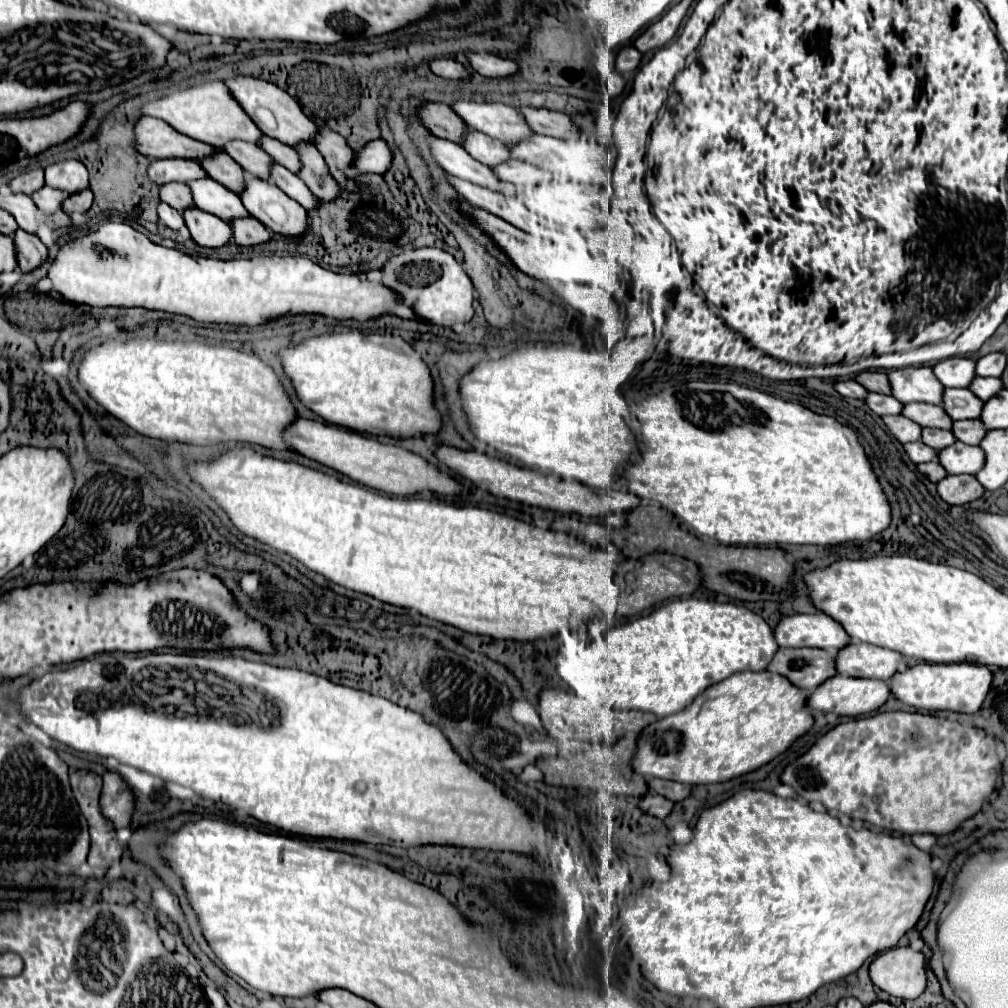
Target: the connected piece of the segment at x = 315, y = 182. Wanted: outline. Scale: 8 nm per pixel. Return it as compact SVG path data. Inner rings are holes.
M300 146L296 148L296 152L302 160L302 172L298 172L298 176L306 182L306 186L310 186L310 190L314 190L314 194L320 196L320 200L336 200L340 188L328 172L322 154L312 146Z

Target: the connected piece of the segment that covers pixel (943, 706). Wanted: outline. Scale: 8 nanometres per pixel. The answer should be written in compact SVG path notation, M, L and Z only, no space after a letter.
M916 664L898 672L890 690L892 696L908 706L922 710L952 710L952 712L978 712L984 698L992 688L992 670L974 664Z

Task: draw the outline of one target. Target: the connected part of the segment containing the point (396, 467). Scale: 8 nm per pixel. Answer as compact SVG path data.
M300 418L288 426L284 438L302 456L312 458L324 466L330 466L330 468L338 470L340 474L352 478L354 482L364 484L374 490L380 490L380 492L386 492L390 496L414 496L424 490L434 492L434 494L442 494L442 496L450 496L450 494L456 496L456 494L466 492L464 484L454 480L450 474L442 472L436 464L428 462L426 458L422 458L414 452L408 452L400 446L382 444L378 440L366 438L362 434L338 428L338 426Z

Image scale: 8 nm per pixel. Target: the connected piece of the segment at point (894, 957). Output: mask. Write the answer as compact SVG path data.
M890 948L874 958L870 964L870 978L890 996L914 1000L928 984L926 958L912 948Z

